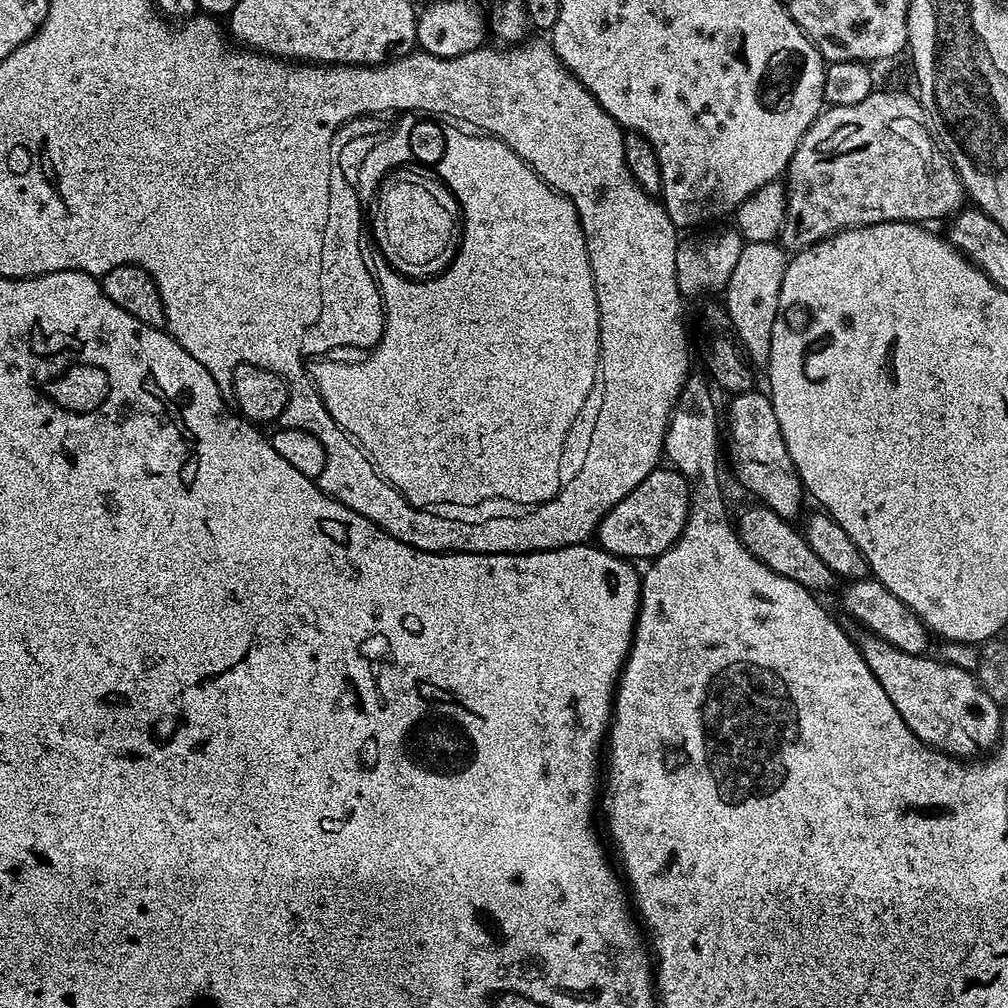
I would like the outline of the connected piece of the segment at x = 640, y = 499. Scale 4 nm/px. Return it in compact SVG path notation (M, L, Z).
M658 466L600 519L594 533L595 543L605 552L629 562L651 561L674 546L684 532L689 507L690 489L686 477L671 466Z

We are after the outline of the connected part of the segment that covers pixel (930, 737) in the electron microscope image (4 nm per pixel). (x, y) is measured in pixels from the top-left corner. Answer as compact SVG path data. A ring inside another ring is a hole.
M860 630L857 633L854 636L856 648L866 666L870 666L882 690L886 690L886 698L894 702L894 710L902 714L902 722L910 726L923 744L957 758L976 758L991 753L997 747L1002 708L973 673L928 654L906 654L871 632Z

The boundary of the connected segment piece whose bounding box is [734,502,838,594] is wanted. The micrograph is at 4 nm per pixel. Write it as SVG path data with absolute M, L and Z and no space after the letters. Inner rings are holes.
M752 502L749 508L742 509L734 516L734 527L744 548L750 550L757 562L770 566L774 574L782 574L782 578L798 582L798 586L813 594L824 592L838 584L837 576L828 569L826 562L822 562L822 558L818 558L818 554L814 554L814 550L810 550L810 546L804 541L803 531L795 523L774 514L774 510L766 505Z

